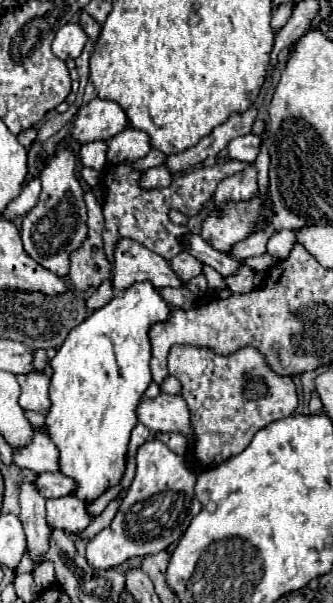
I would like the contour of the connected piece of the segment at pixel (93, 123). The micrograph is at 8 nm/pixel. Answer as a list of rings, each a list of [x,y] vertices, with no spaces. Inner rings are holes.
[[[93,98],[89,104],[77,110],[69,136],[77,144],[87,144],[95,140],[109,140],[123,128],[127,128],[127,116],[123,108],[111,100]]]

